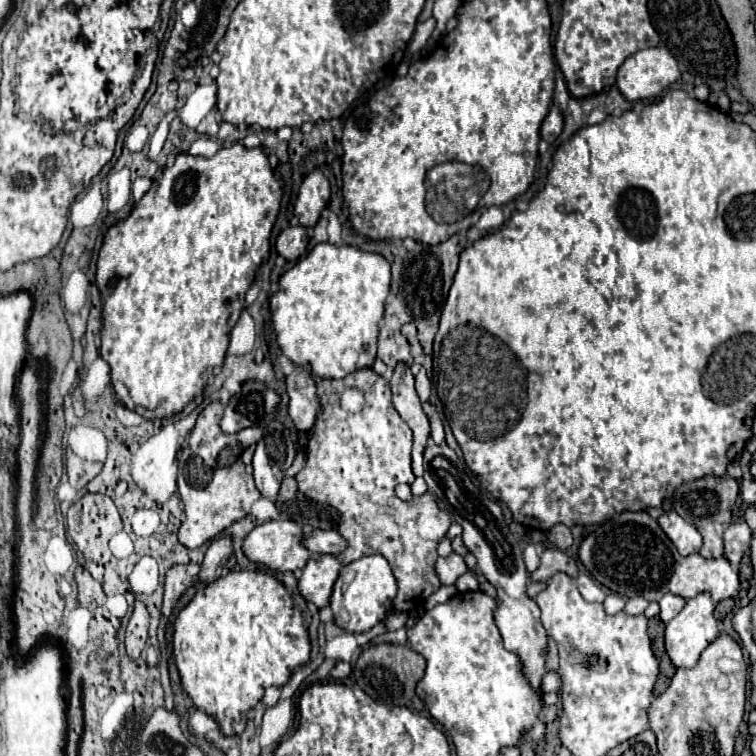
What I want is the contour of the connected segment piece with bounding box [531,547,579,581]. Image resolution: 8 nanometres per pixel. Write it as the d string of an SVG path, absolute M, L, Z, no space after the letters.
M551 547L551 549L545 549L545 551L543 551L543 555L541 555L541 565L539 565L537 571L531 573L531 579L533 579L533 581L547 581L551 575L555 575L555 573L559 573L559 571L567 573L567 575L573 577L573 579L577 579L577 575L579 575L577 563L575 563L573 559L569 559L563 551Z

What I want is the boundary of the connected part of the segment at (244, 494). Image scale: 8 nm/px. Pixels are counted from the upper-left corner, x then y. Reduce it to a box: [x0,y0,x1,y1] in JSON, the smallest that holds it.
[179,419,265,549]

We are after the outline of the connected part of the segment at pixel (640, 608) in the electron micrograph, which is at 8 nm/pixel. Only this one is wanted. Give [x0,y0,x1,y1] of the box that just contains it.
[623,597,649,615]

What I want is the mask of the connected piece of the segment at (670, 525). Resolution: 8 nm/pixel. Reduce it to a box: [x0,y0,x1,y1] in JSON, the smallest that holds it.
[659,511,701,555]

